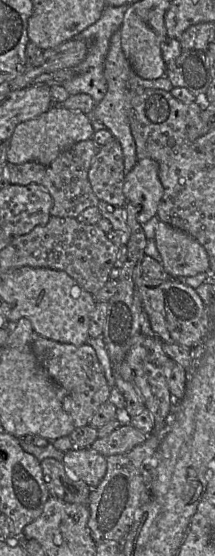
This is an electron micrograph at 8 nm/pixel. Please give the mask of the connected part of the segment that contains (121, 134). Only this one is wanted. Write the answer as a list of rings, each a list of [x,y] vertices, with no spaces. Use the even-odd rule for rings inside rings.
[[[120,29],[110,39],[109,50],[104,64],[104,76],[107,82],[107,92],[101,102],[94,108],[93,116],[102,122],[114,138],[119,141],[124,156],[124,170],[125,173],[128,173],[138,161],[136,144],[131,133],[128,118],[129,103],[135,95],[146,89],[161,89],[170,92],[173,89],[173,85],[167,76],[149,80],[141,78],[133,71],[122,50]]]

